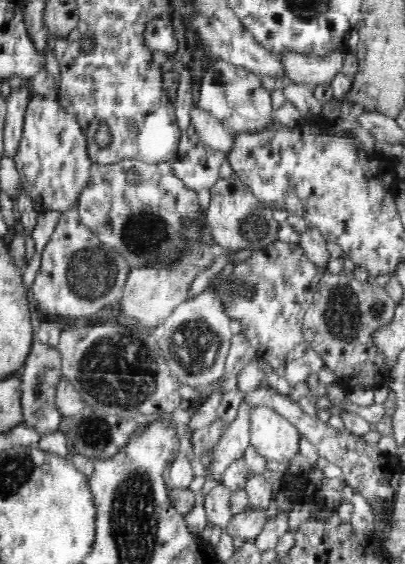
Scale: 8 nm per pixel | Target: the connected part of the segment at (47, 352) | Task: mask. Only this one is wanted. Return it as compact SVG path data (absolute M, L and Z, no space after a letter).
M35 340L22 369L21 415L23 424L33 428L39 436L59 431L63 417L56 405L56 388L62 376L62 361L56 348Z

